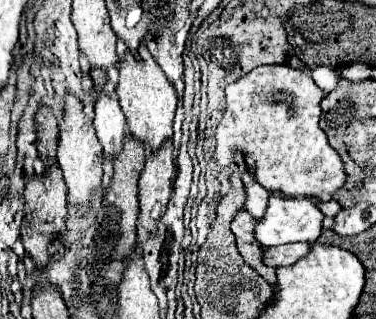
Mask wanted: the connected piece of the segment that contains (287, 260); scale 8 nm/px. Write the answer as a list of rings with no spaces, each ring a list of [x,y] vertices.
[[[289,243],[279,247],[269,247],[263,255],[263,263],[269,267],[293,265],[297,259],[309,255],[309,249],[311,249],[311,243]]]

